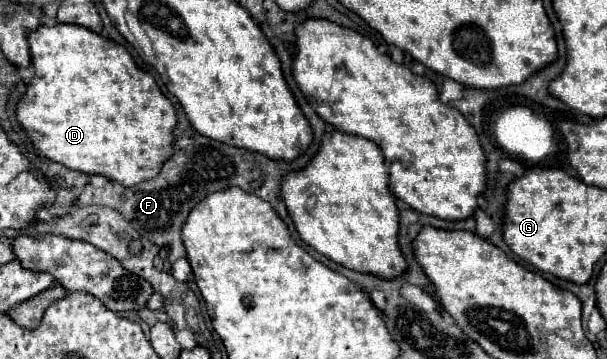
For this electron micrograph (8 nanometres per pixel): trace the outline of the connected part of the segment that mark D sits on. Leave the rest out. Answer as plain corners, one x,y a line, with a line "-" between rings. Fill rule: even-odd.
42,25
28,37
28,41
36,75
30,81
24,99
18,103
16,117
34,147
44,157
68,169
88,175
104,175
124,187
154,179
162,165
174,155
172,131
176,127
176,107
160,91
154,77
140,69
122,45
78,25

